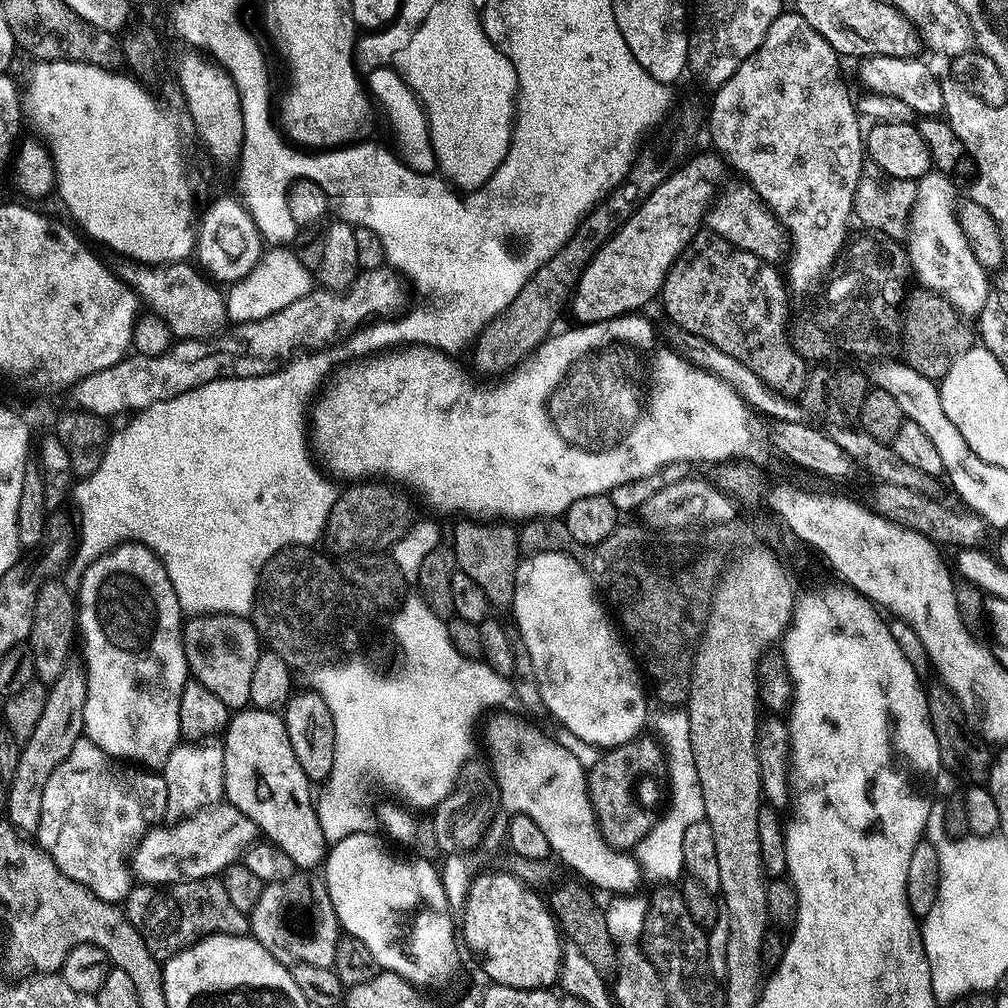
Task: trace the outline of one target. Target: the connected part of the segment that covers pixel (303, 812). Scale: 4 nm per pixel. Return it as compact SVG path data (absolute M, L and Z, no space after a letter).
M251 706L237 711L235 715L229 719L228 727L222 733L222 743L224 745L224 794L227 803L234 805L238 810L242 810L242 814L246 814L246 818L250 818L250 822L256 824L259 835L267 838L277 848L286 853L291 858L293 865L300 870L308 870L304 868L319 869L326 859L326 841L322 834L322 828L316 817L316 804L314 796L312 800L312 792L310 789L310 781L306 778L306 774L302 774L302 766L298 766L298 758L294 758L294 750L290 746L290 738L286 734L286 726L284 725L283 715L274 712L263 712Z

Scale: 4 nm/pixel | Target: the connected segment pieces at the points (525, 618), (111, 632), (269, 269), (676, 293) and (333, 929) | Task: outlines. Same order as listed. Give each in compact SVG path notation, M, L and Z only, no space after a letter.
M539 552L524 556L516 565L516 585L510 612L516 615L516 628L528 651L528 660L532 663L530 671L540 688L542 702L549 713L552 711L559 727L572 731L583 742L596 745L600 750L617 748L645 731L648 702L644 698L646 688L642 683L642 673L633 653L618 635L596 585L578 560L565 552Z
M125 542L119 548L113 548L102 558L96 561L84 571L84 577L80 579L78 589L78 636L84 640L83 667L86 669L86 710L84 711L84 736L97 744L103 752L121 761L131 762L136 766L143 766L148 770L160 770L170 754L181 743L180 727L178 726L178 702L185 684L190 679L186 654L184 653L184 637L182 635L182 609L178 598L174 594L172 577L166 574L164 560L157 553L150 551L144 544Z
M269 247L260 257L254 270L234 285L227 289L229 321L236 324L245 324L270 318L272 314L278 314L278 310L290 306L290 302L298 302L306 294L310 294L314 287L314 276L309 268L298 262L295 251L288 248Z
M707 230L697 231L692 240L682 250L682 254L670 266L664 284L660 288L659 303L664 303L664 312L681 328L681 333L698 338L706 338L718 350L730 354L730 358L738 358L766 386L770 386L778 394L799 397L804 389L805 378L809 371L806 361L794 351L790 339L790 319L788 320L788 296L786 280L775 272L769 261L758 258Z
M293 874L284 880L274 880L265 883L262 898L258 898L258 906L250 914L250 932L263 948L279 962L279 964L293 965L305 964L322 968L332 968L336 962L336 951L342 935L342 929L336 915L334 906L328 900L328 893L323 887L311 884L307 875Z

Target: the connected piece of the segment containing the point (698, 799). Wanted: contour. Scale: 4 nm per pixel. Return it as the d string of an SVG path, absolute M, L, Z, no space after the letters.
M672 706L667 710L660 710L656 716L656 732L668 761L668 774L666 777L666 807L657 819L656 825L636 844L634 855L636 863L645 881L664 880L660 882L673 882L681 879L684 872L684 859L682 858L682 834L686 826L704 819L704 803L702 802L702 788L698 782L698 772L694 766L694 754L690 746L690 718L687 711Z

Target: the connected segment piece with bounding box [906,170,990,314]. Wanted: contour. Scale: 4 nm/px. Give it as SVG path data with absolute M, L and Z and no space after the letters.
M935 170L920 177L906 247L915 279L923 287L943 294L961 314L979 314L986 302L990 278L988 280L989 273L978 262L960 225L956 184L952 179L949 173Z

